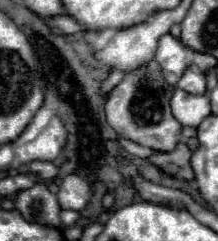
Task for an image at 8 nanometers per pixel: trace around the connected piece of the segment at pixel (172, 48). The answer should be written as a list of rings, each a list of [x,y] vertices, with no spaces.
[[[163,34],[159,38],[155,60],[159,62],[159,66],[165,72],[171,72],[175,76],[181,76],[185,72],[185,68],[187,68],[185,56],[187,56],[185,46],[177,38],[173,38],[171,34]]]

